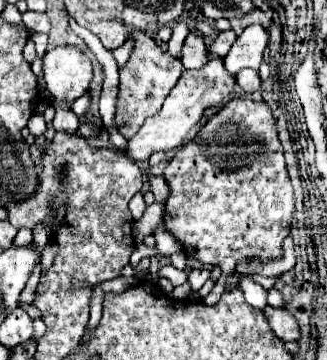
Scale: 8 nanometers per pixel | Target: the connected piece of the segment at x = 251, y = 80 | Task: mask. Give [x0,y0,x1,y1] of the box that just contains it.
[237,69,261,95]

